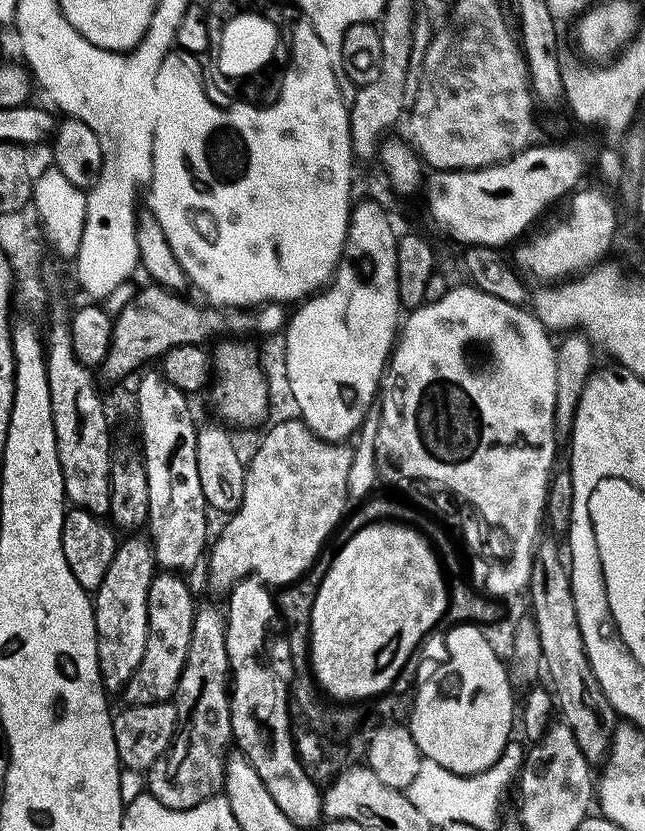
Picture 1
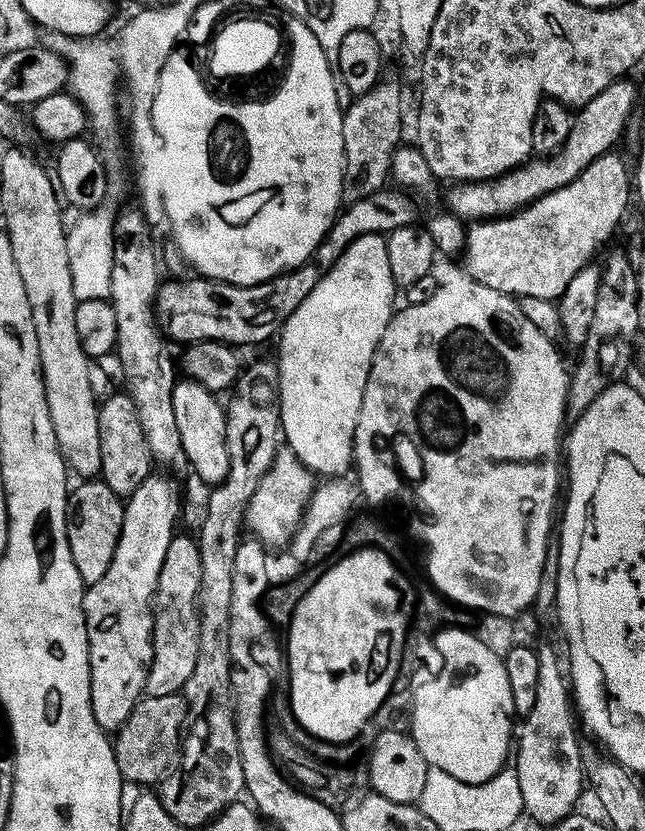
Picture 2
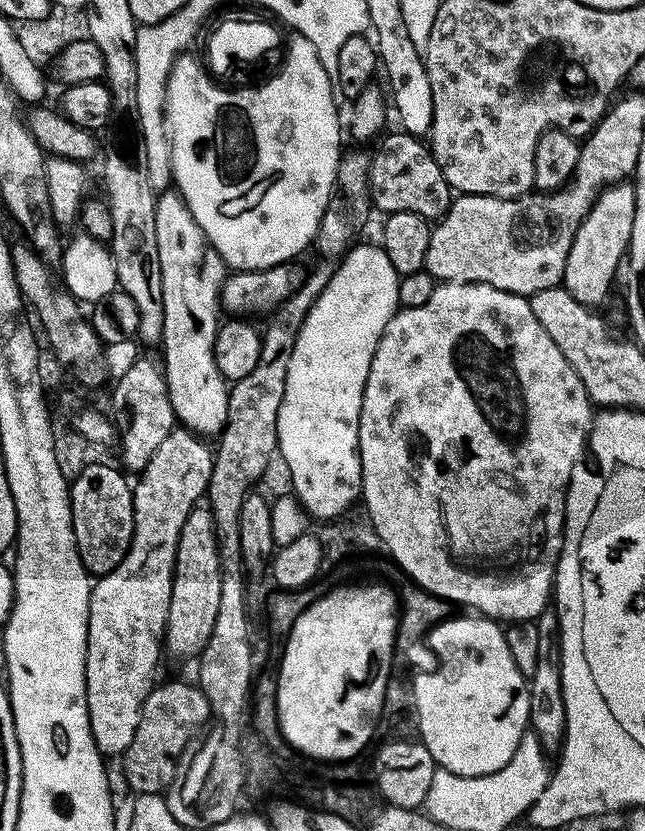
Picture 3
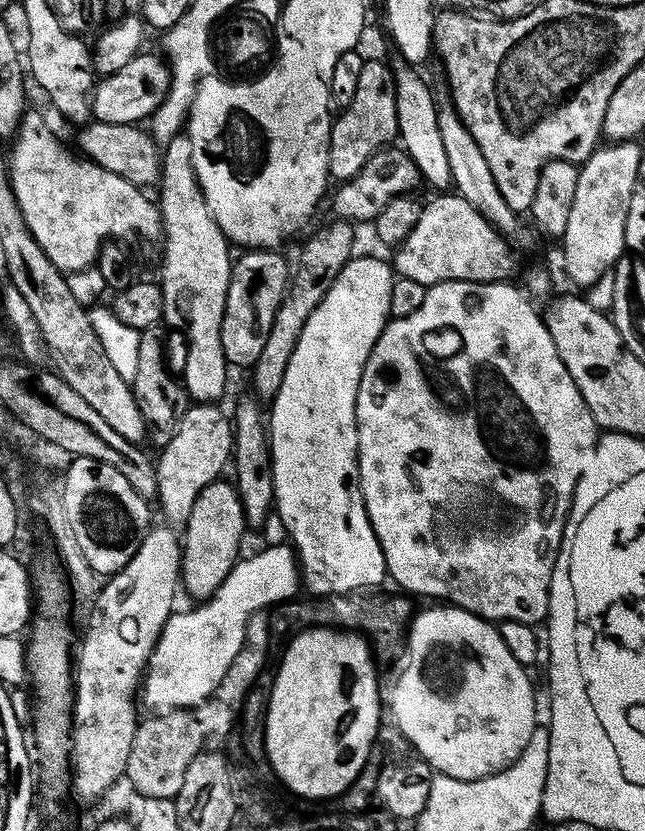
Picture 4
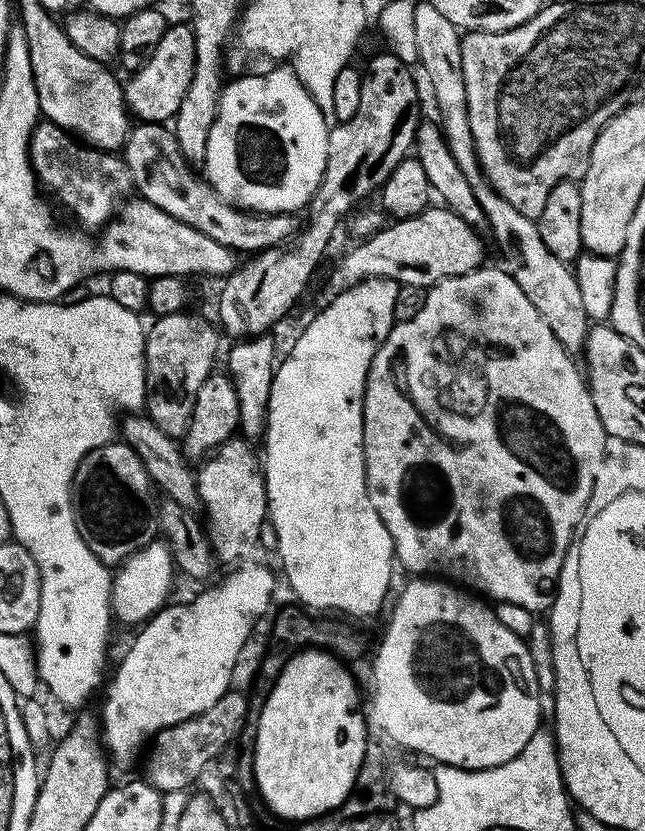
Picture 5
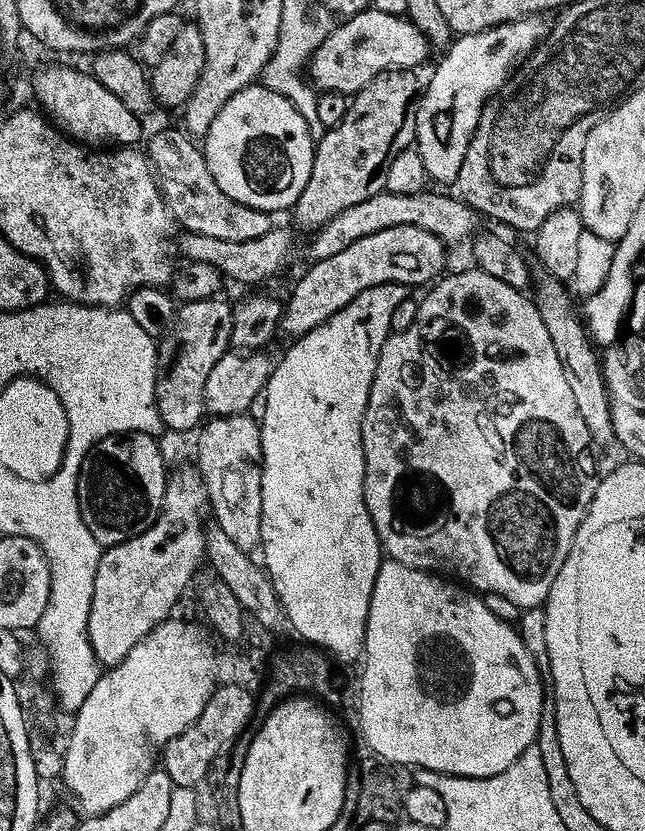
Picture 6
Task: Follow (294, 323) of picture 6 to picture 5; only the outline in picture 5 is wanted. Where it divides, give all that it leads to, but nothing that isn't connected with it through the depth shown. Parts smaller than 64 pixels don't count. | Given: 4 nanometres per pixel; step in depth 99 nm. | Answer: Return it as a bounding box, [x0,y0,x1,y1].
[328,206,484,293]

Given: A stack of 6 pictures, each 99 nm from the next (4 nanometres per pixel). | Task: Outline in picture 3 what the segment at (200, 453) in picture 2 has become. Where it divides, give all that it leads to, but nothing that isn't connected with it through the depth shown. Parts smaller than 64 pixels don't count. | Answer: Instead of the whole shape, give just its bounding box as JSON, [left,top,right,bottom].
[154,190,230,438]

